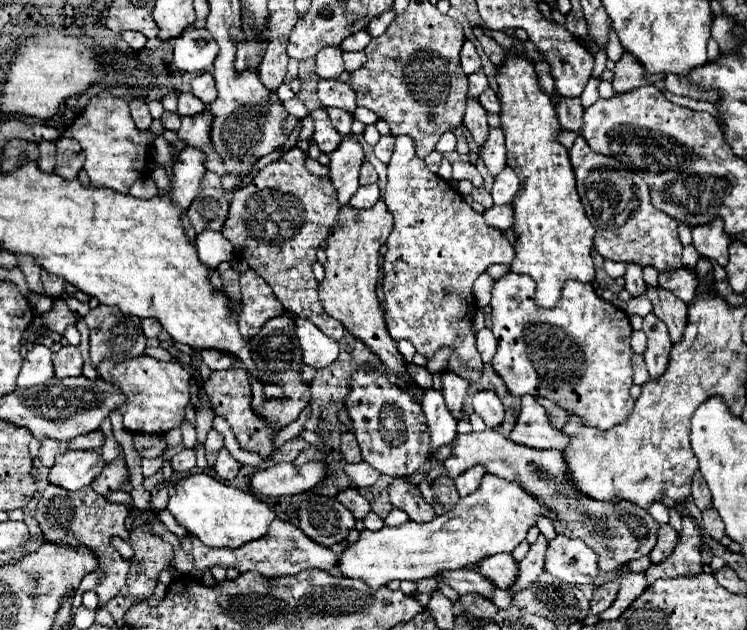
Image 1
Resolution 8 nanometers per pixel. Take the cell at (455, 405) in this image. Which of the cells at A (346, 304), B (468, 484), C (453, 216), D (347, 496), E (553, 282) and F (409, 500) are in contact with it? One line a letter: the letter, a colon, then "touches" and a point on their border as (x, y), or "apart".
A: apart
B: apart
C: touches (459, 375)
D: apart
E: apart
F: apart

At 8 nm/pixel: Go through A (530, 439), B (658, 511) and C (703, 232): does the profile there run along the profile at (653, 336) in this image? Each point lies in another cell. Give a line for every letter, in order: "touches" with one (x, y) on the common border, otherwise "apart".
A: apart
B: apart
C: apart

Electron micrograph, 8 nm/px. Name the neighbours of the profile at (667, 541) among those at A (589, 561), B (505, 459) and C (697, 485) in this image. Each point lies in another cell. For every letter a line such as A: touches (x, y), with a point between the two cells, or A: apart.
A: apart
B: touches (656, 539)
C: apart

